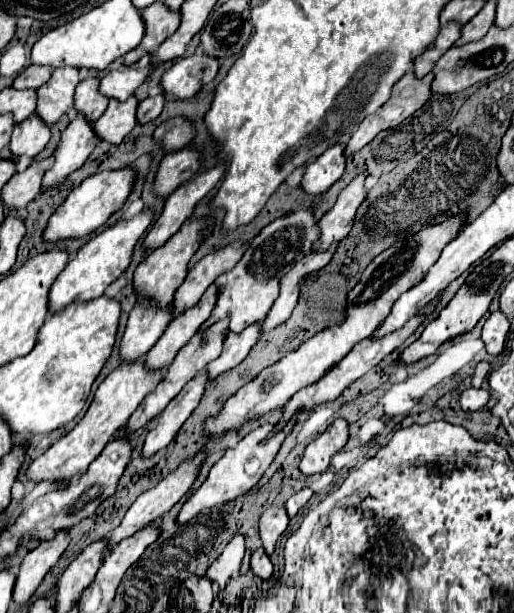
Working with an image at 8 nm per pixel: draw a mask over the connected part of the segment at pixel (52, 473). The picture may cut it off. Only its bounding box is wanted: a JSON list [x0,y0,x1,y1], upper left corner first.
[27,362,163,486]

